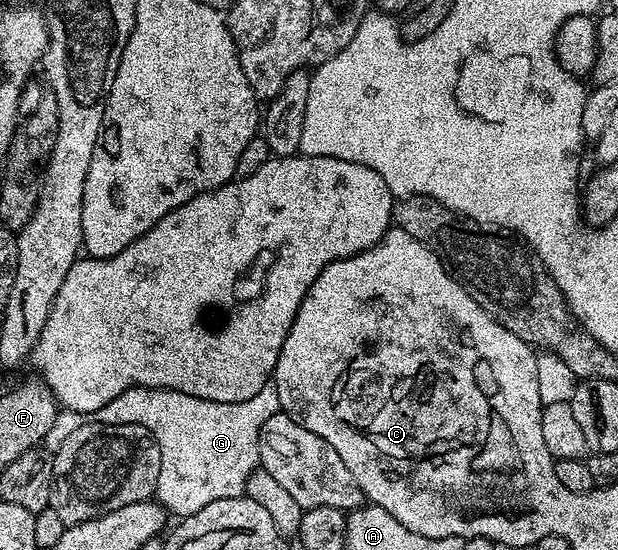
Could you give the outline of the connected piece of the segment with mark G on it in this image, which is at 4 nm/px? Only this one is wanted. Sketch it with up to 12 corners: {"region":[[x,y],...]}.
{"region":[[274,382],[240,403],[131,387],[60,410],[55,452],[87,422],[141,425],[161,449],[154,498],[182,517],[244,498]]}

